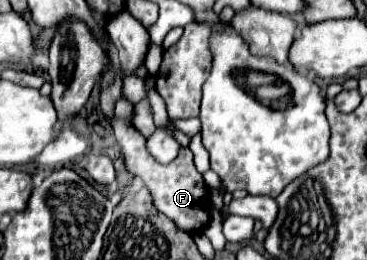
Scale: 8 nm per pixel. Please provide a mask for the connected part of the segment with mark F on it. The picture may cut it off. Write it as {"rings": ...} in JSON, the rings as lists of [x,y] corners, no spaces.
{"rings":[[[110,68],[100,78],[100,84],[102,84],[102,92],[100,92],[102,112],[108,116],[108,120],[114,126],[114,134],[116,134],[116,140],[120,144],[120,152],[124,154],[126,168],[134,176],[140,176],[144,180],[144,184],[150,188],[152,196],[154,196],[156,208],[162,214],[166,214],[168,218],[172,218],[182,230],[186,230],[186,232],[198,232],[198,230],[206,228],[206,224],[210,220],[210,214],[208,214],[208,194],[210,194],[210,188],[204,184],[202,174],[196,170],[196,166],[192,162],[190,148],[182,148],[180,154],[178,154],[178,158],[176,158],[176,162],[172,162],[172,164],[161,164],[157,162],[152,158],[152,154],[148,154],[146,140],[134,128],[128,128],[128,124],[122,122],[122,120],[114,120],[112,108],[114,108],[114,100],[120,98],[120,88],[122,88],[120,74],[112,82],[112,68]]]}

